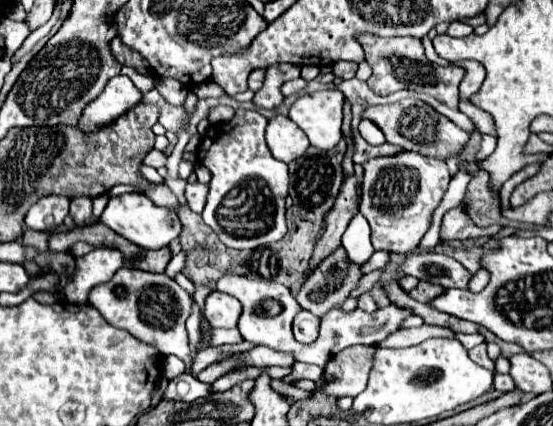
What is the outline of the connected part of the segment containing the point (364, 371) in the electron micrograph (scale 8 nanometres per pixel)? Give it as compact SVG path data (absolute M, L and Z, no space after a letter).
M350 346L346 348L344 352L338 352L330 364L326 366L320 382L318 382L318 392L326 392L326 394L332 394L332 396L358 396L364 388L366 388L366 380L368 380L368 374L370 374L370 360L376 352L376 346Z

